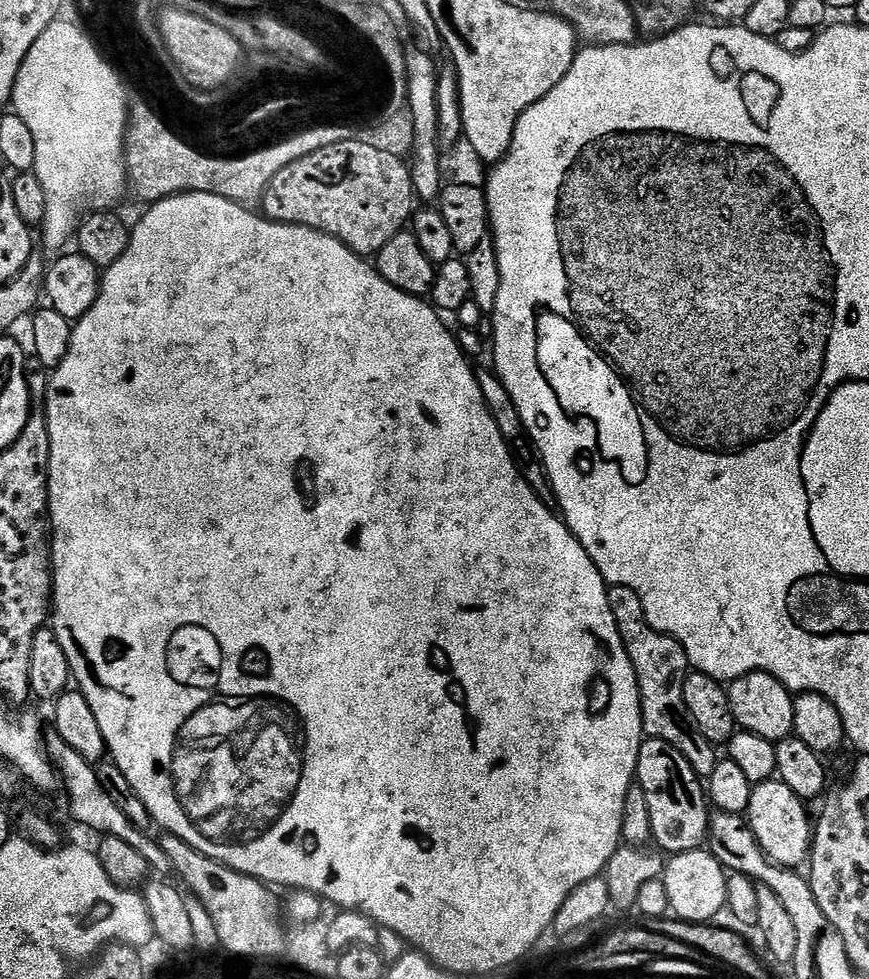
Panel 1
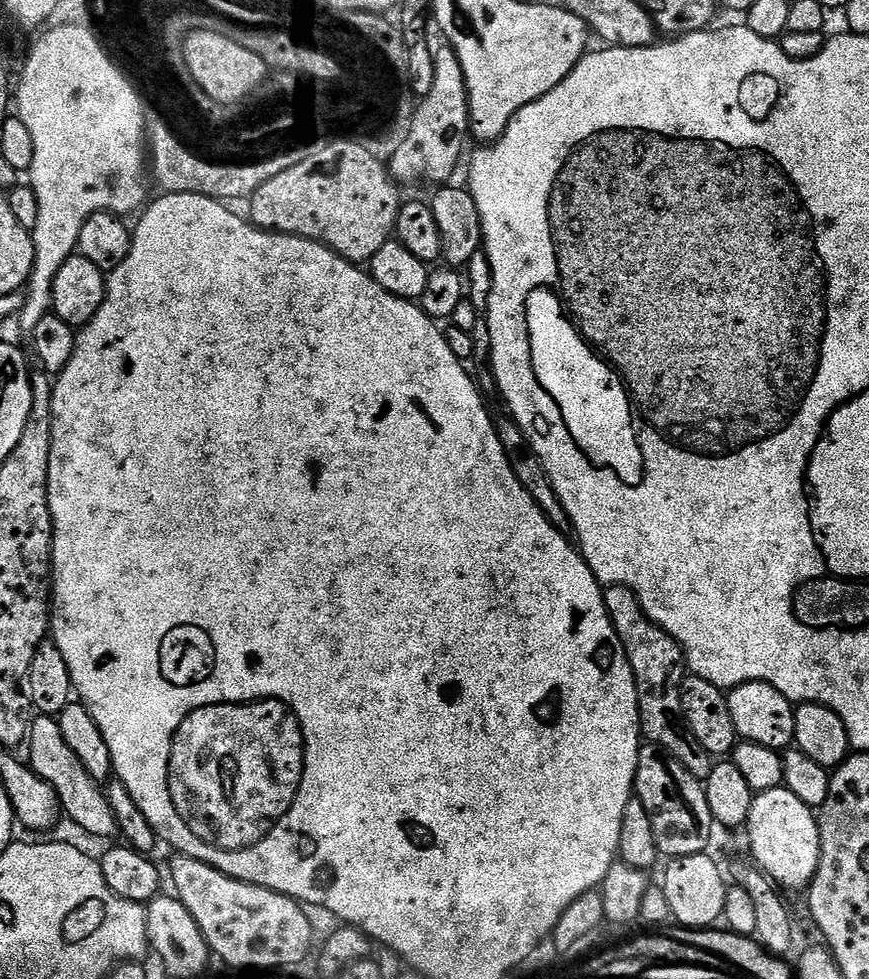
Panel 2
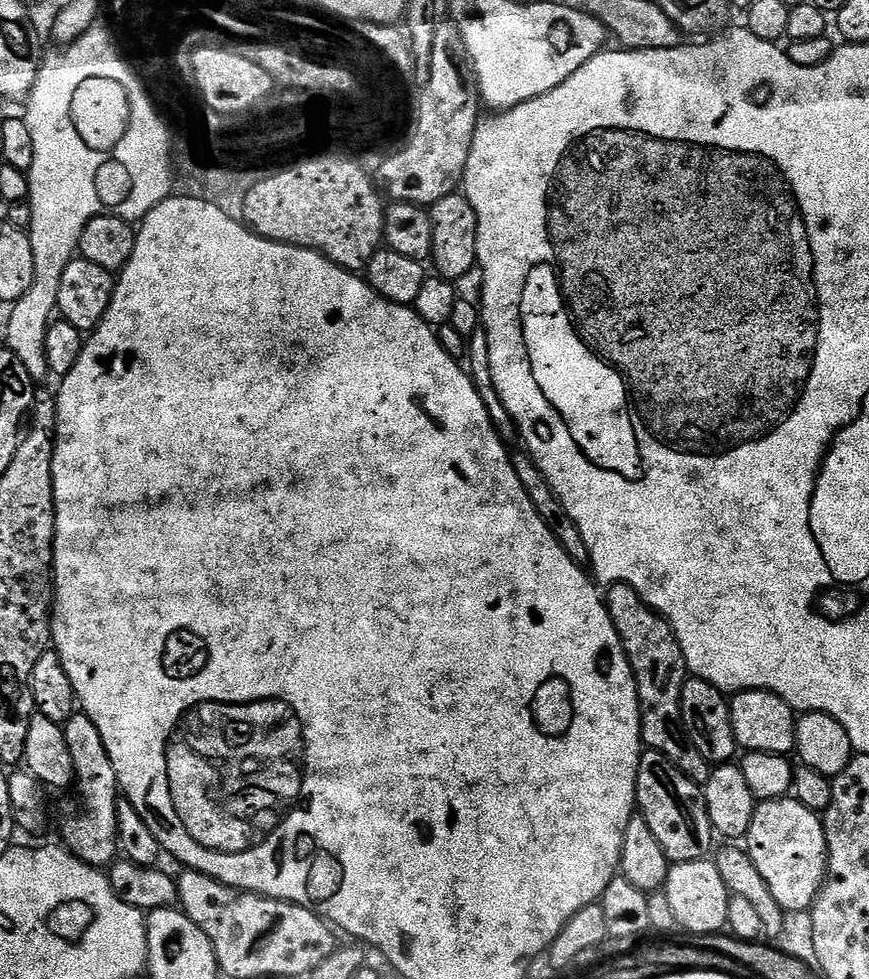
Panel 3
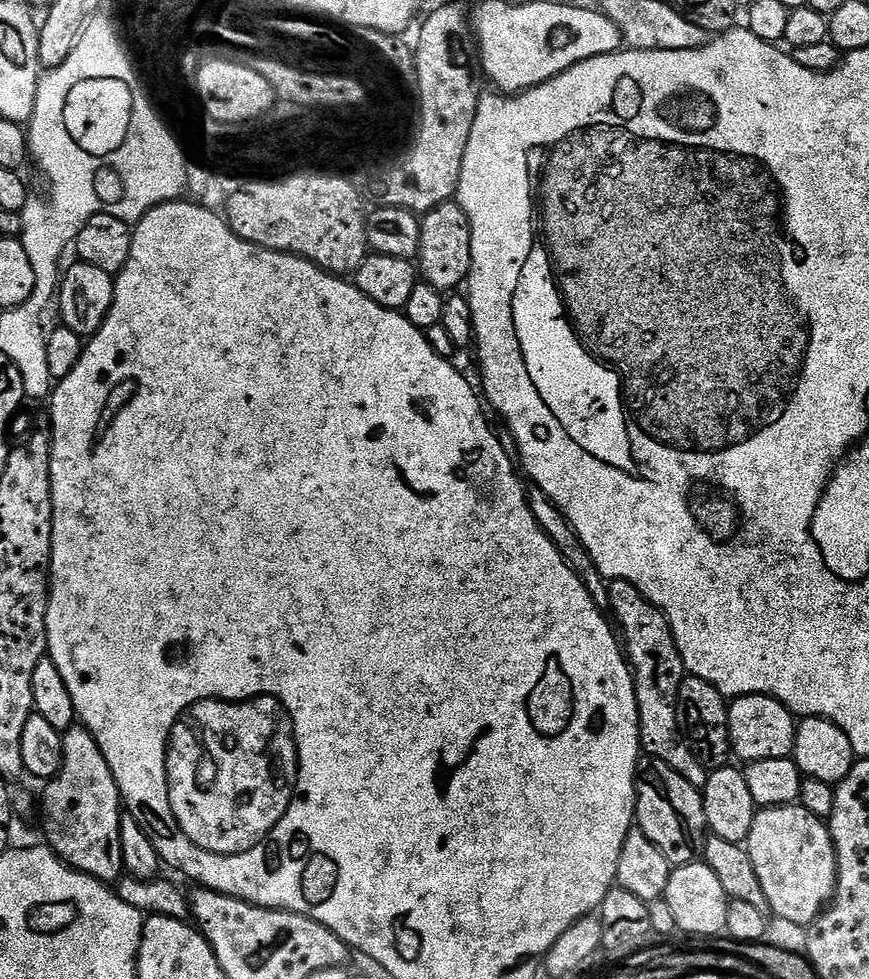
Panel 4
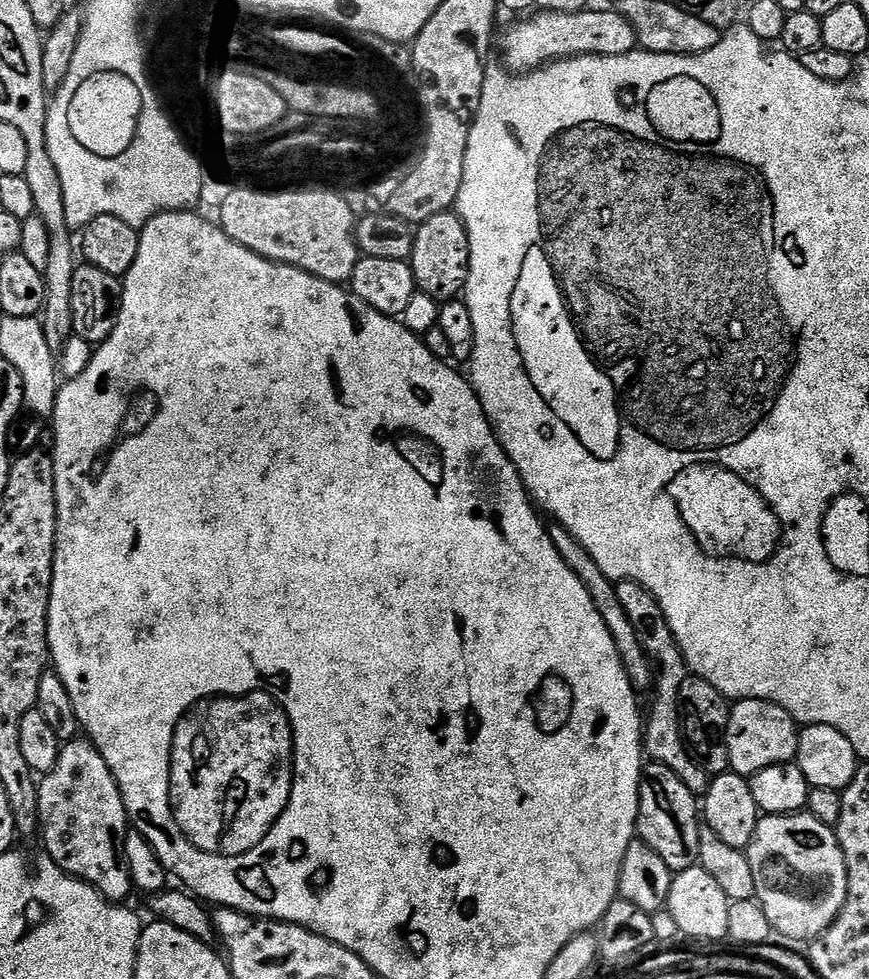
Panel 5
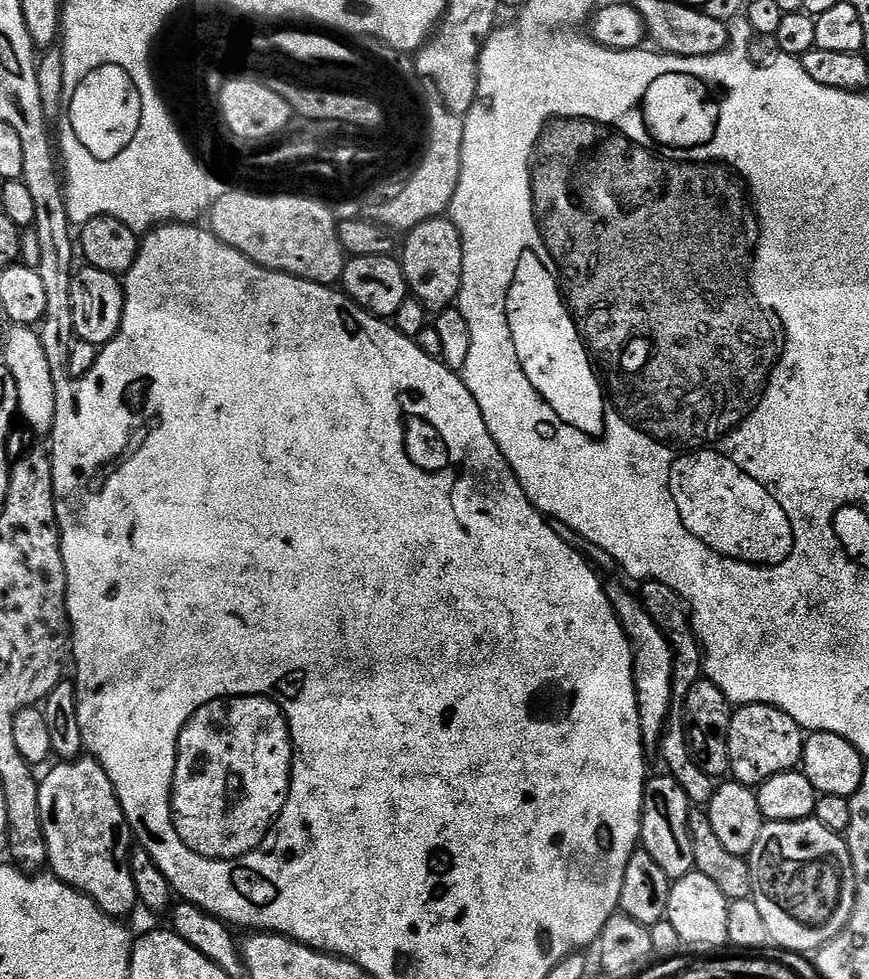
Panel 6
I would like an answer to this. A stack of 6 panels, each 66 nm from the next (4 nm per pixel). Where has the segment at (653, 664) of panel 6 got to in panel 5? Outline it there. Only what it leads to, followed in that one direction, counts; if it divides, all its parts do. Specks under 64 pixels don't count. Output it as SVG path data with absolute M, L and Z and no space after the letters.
M552 522L547 525L547 529L556 549L562 554L562 558L582 578L584 585L590 590L590 594L594 598L594 602L614 638L614 642L618 646L618 652L624 660L624 668L628 671L632 687L640 694L644 694L647 688L649 691L654 684L652 662L648 658L648 653L644 651L644 641L641 633L636 625L632 623L632 617L629 616L627 608L624 607L624 601L617 585L610 578L606 578L606 574L602 574L602 566L598 566L598 562L594 562L592 555L578 542L578 538L574 538L572 532L565 530L563 524Z

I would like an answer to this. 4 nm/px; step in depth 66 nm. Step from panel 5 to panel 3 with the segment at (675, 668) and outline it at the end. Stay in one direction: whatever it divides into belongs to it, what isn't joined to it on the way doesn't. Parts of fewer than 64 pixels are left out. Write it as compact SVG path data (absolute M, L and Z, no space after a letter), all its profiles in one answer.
M609 584L603 593L603 597L604 604L610 614L610 622L614 622L614 630L618 630L624 653L630 662L632 673L636 679L636 689L640 699L640 738L643 747L653 752L661 752L672 765L678 770L682 770L682 774L686 774L686 778L690 778L690 782L701 786L706 782L710 782L713 765L709 764L706 758L702 758L702 754L698 754L697 748L688 741L688 736L684 733L682 727L680 699L682 698L682 686L686 679L686 669L684 655L678 646L678 638L674 634L674 630L660 613L653 610L632 589L631 584Z

